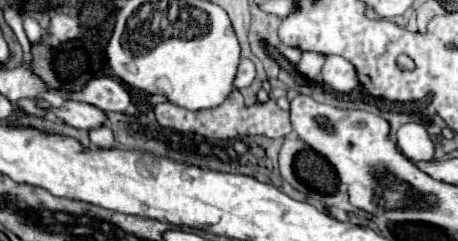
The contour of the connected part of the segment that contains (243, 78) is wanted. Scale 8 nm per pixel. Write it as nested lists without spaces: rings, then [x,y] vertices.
[[[240,60],[238,64],[238,74],[234,78],[234,86],[236,88],[244,88],[250,86],[254,80],[254,64],[250,60]]]

